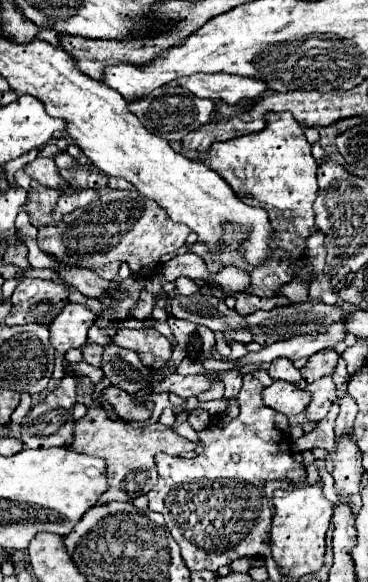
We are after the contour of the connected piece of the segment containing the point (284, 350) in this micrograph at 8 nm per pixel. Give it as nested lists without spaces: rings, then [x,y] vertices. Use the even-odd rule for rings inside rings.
[[[338,321],[334,325],[330,325],[324,333],[304,333],[304,335],[294,335],[286,341],[278,341],[276,345],[270,345],[270,347],[264,347],[262,351],[258,353],[248,353],[246,357],[242,357],[238,361],[238,367],[240,365],[246,365],[246,363],[264,363],[264,361],[274,361],[278,357],[288,357],[292,361],[300,359],[300,357],[312,357],[314,353],[318,351],[324,351],[324,349],[334,349],[338,341],[344,341],[344,337],[348,335],[346,327],[344,327],[344,321]]]

